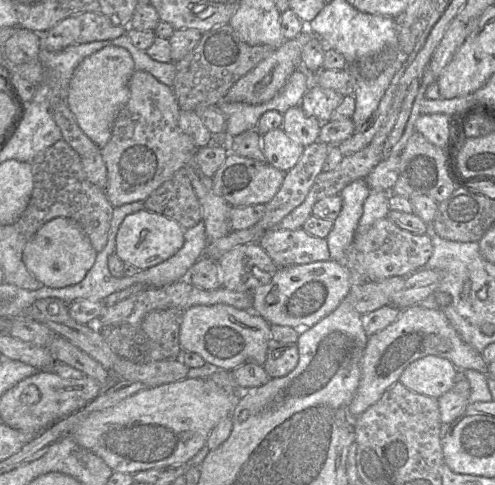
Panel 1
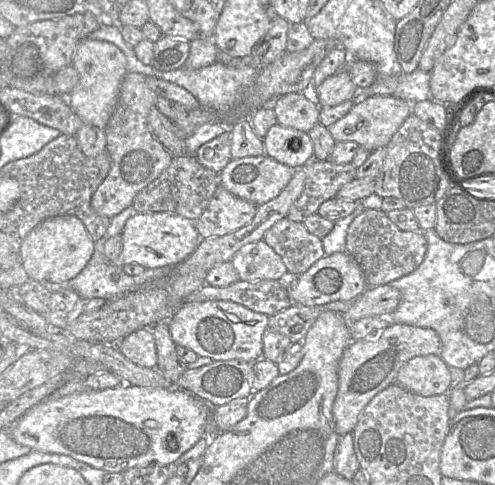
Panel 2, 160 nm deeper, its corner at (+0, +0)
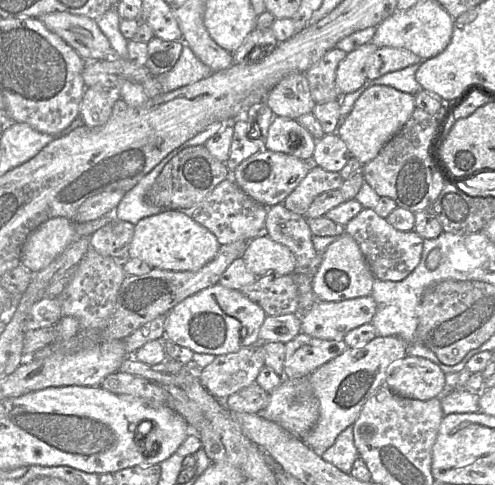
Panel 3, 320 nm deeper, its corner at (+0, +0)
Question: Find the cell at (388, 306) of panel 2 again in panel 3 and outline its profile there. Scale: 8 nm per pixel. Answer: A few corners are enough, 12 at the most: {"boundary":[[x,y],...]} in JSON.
{"boundary":[[371,295],[316,301],[301,315],[301,332],[342,340],[371,323]]}

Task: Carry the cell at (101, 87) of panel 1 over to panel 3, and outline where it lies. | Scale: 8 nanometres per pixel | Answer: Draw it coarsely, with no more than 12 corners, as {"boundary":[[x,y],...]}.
{"boundary":[[59,11],[39,19],[82,59],[113,59],[95,20]]}

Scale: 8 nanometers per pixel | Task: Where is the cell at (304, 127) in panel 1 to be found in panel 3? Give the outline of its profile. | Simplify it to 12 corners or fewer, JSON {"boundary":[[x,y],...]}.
{"boundary":[[306,76],[282,78],[264,101],[274,116],[298,119],[312,112]]}

